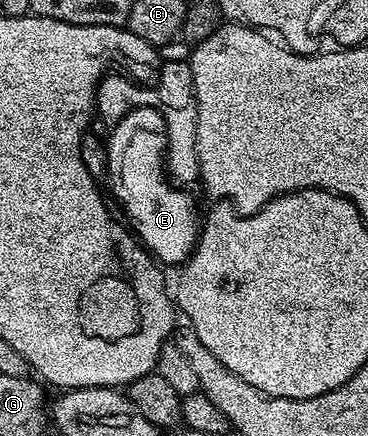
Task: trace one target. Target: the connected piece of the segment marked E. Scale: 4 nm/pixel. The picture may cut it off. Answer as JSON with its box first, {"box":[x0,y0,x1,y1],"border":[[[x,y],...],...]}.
{"box":[105,106,201,266],"border":[[[154,106],[129,110],[129,114],[125,114],[125,118],[121,118],[110,129],[111,137],[109,135],[106,137],[107,170],[105,180],[111,183],[112,194],[119,199],[120,206],[127,211],[128,218],[126,217],[126,219],[143,247],[155,257],[160,265],[182,266],[191,259],[191,254],[199,242],[201,223],[199,224],[199,208],[195,205],[194,198],[187,193],[190,191],[186,187],[176,186],[172,183],[165,171],[166,131],[167,117],[162,111],[158,112]]]}

